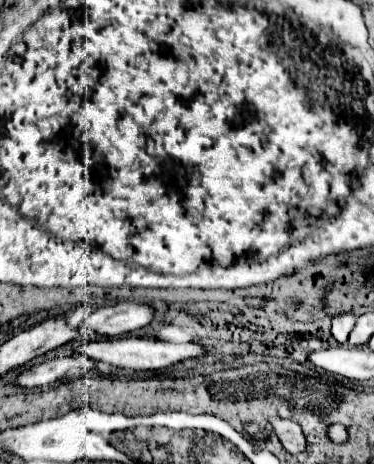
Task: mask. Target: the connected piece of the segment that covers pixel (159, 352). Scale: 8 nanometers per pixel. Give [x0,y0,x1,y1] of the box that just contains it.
[79,336,207,370]

